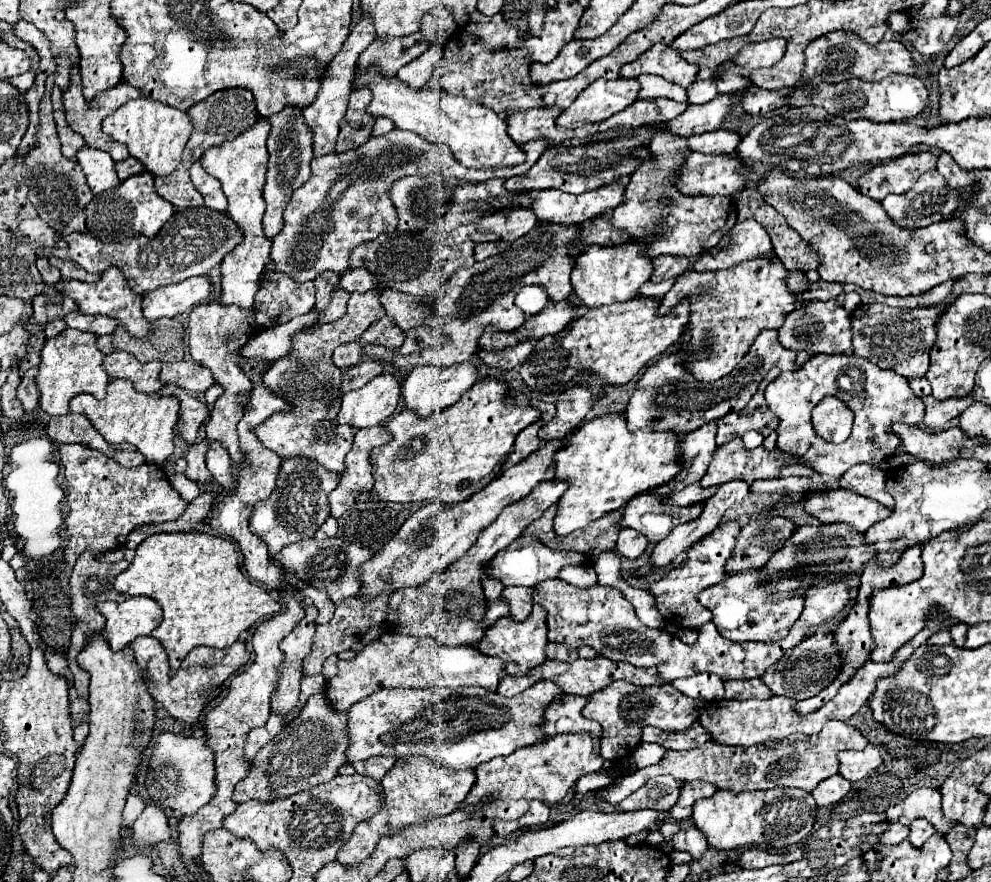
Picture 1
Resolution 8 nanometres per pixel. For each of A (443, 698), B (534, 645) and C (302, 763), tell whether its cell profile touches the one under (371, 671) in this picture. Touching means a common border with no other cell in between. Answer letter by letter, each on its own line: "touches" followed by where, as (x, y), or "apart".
A: touches (422, 688)
B: touches (492, 655)
C: touches (331, 704)

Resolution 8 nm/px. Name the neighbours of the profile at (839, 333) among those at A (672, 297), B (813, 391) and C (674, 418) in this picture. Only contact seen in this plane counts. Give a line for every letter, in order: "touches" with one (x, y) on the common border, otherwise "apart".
A: touches (785, 318)
B: touches (830, 354)
C: touches (783, 346)

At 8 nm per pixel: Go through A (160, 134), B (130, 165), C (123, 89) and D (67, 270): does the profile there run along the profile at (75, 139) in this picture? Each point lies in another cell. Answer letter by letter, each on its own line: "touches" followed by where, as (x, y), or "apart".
A: apart
B: apart
C: touches (67, 122)
D: apart

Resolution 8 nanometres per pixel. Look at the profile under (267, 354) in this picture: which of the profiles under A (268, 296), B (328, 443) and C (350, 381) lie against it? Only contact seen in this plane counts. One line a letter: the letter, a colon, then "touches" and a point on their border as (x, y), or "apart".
A: touches (287, 321)
B: touches (291, 342)
C: apart

